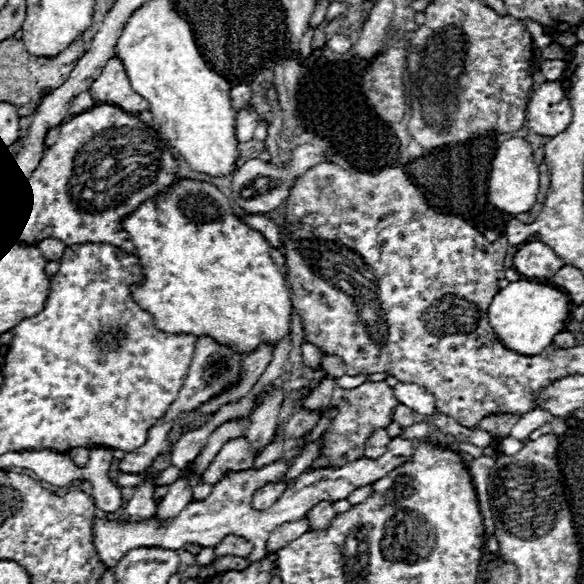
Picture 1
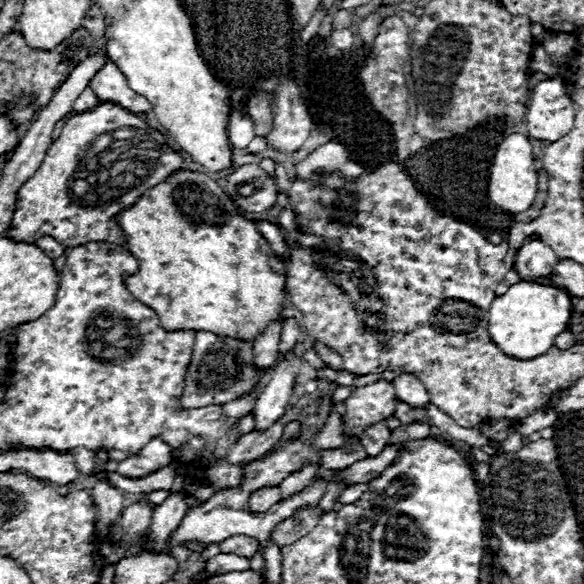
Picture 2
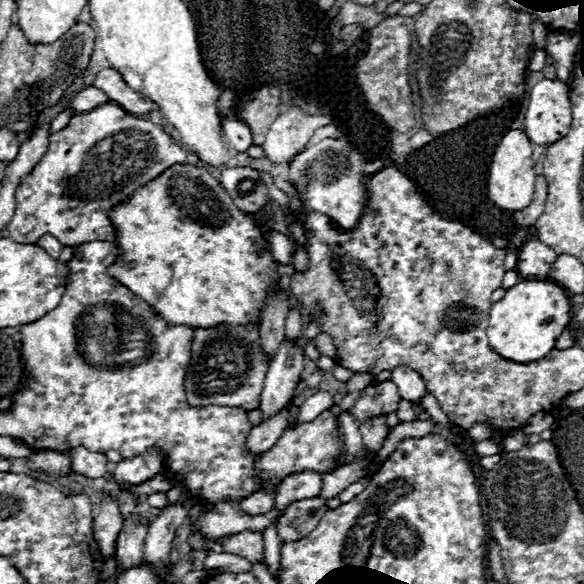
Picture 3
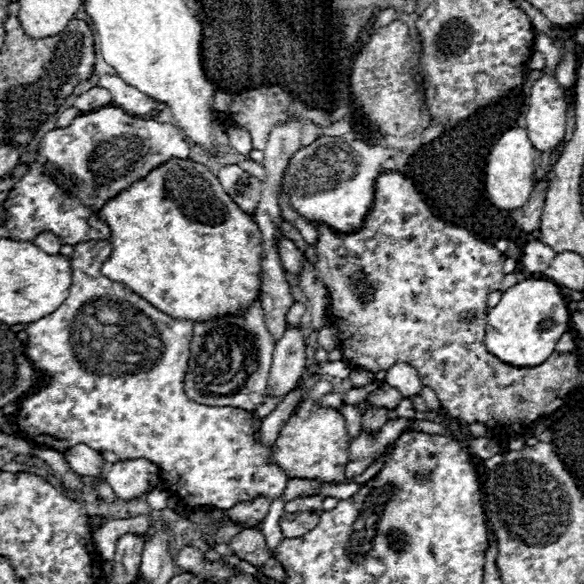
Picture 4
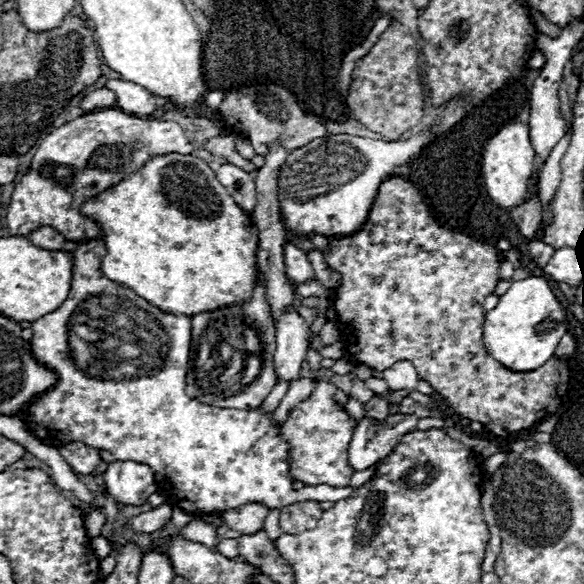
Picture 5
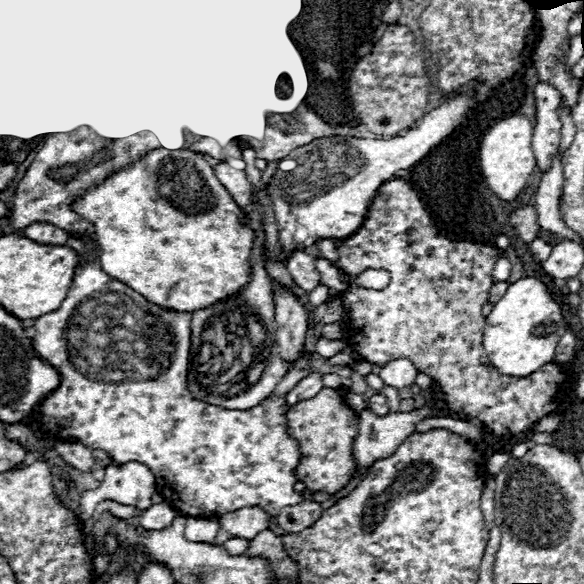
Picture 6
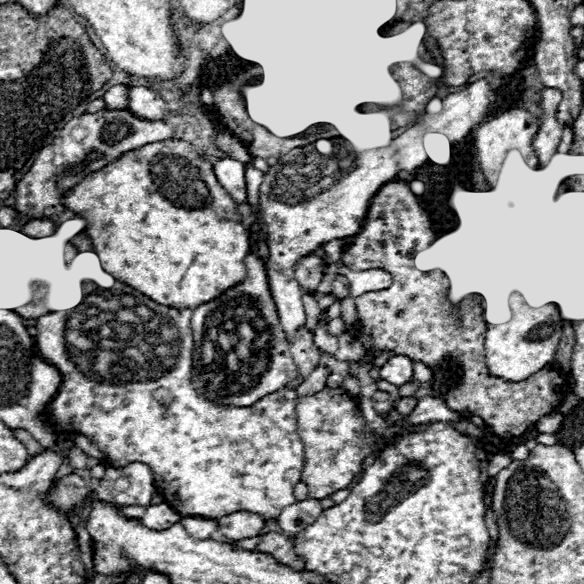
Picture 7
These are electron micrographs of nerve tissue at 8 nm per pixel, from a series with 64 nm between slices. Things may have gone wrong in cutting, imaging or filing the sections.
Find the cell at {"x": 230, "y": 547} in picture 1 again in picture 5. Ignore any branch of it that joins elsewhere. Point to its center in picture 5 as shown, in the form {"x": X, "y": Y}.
{"x": 257, "y": 549}

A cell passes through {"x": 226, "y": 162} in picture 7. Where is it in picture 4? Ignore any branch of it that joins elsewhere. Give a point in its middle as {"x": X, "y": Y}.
{"x": 244, "y": 188}

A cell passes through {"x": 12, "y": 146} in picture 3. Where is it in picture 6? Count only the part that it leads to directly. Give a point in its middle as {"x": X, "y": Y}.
{"x": 0, "y": 177}

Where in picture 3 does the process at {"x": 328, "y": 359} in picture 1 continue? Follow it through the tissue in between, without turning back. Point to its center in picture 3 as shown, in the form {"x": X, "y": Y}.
{"x": 323, "y": 343}

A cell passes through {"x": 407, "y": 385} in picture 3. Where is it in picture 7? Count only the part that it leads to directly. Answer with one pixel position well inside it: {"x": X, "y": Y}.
{"x": 398, "y": 370}

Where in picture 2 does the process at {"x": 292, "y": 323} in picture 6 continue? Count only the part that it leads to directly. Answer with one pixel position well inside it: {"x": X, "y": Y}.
{"x": 270, "y": 407}

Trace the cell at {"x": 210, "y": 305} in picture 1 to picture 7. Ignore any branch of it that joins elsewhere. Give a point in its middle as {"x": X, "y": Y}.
{"x": 160, "y": 222}

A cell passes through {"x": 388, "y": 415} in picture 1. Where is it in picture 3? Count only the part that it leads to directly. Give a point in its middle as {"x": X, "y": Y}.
{"x": 381, "y": 400}

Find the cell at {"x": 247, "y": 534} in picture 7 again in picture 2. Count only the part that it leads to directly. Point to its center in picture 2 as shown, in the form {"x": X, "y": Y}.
{"x": 265, "y": 498}

